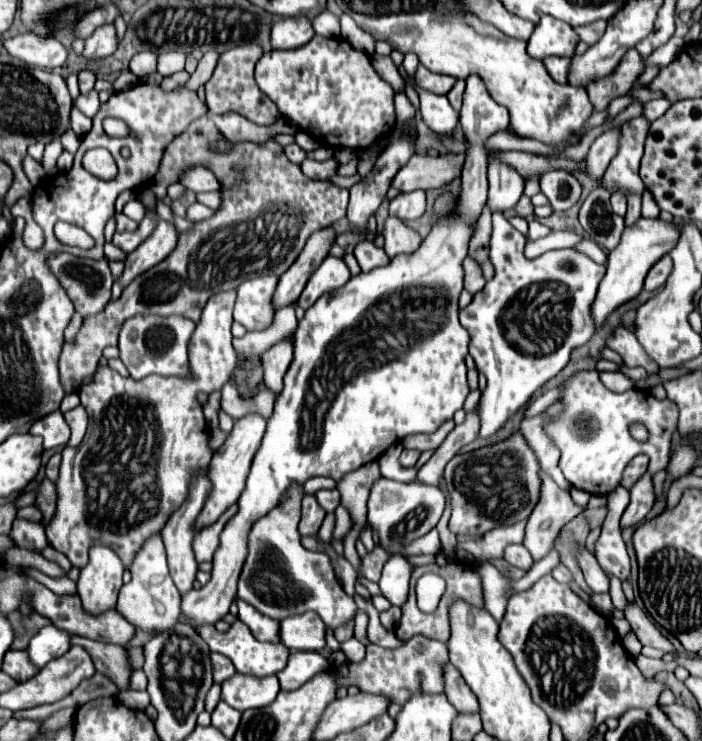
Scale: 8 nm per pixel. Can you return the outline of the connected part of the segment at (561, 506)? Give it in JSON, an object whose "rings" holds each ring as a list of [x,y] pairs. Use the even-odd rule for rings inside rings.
{"rings":[[[542,472],[540,504],[536,504],[534,512],[530,514],[524,534],[524,546],[532,554],[534,562],[550,554],[562,526],[580,512],[584,512],[584,508],[572,502],[570,492],[558,488],[556,482]]]}

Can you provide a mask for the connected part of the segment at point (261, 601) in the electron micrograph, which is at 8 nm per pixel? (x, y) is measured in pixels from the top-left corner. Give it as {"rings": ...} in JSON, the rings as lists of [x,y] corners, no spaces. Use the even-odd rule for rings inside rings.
{"rings":[[[292,482],[284,494],[284,502],[252,524],[248,532],[248,556],[238,580],[238,598],[274,620],[316,612],[328,628],[336,630],[356,616],[358,606],[354,604],[354,598],[342,590],[332,560],[322,552],[306,550],[302,546],[298,532],[302,496],[304,486]]]}

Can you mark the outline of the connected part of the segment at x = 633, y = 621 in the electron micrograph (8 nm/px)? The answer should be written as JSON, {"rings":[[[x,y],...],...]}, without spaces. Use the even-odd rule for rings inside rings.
{"rings":[[[628,602],[626,608],[624,608],[624,616],[626,620],[630,622],[634,634],[638,636],[638,640],[646,646],[652,646],[652,648],[658,648],[662,652],[674,652],[674,646],[672,642],[648,620],[648,616],[638,608],[636,602]]]}

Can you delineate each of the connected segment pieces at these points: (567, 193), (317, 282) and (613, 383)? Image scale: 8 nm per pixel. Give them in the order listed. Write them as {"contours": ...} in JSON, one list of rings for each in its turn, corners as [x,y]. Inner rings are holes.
{"contours":[[[[552,170],[542,174],[540,188],[542,188],[542,194],[550,200],[554,210],[572,208],[582,194],[580,182],[570,172],[564,172],[564,170]]],[[[328,256],[318,266],[318,270],[310,276],[304,292],[298,298],[298,306],[308,310],[320,296],[324,296],[336,288],[342,288],[348,280],[350,280],[350,270],[344,264],[344,260]]],[[[600,372],[600,380],[612,392],[626,392],[626,390],[632,390],[636,386],[634,380],[630,380],[622,372]]]]}

